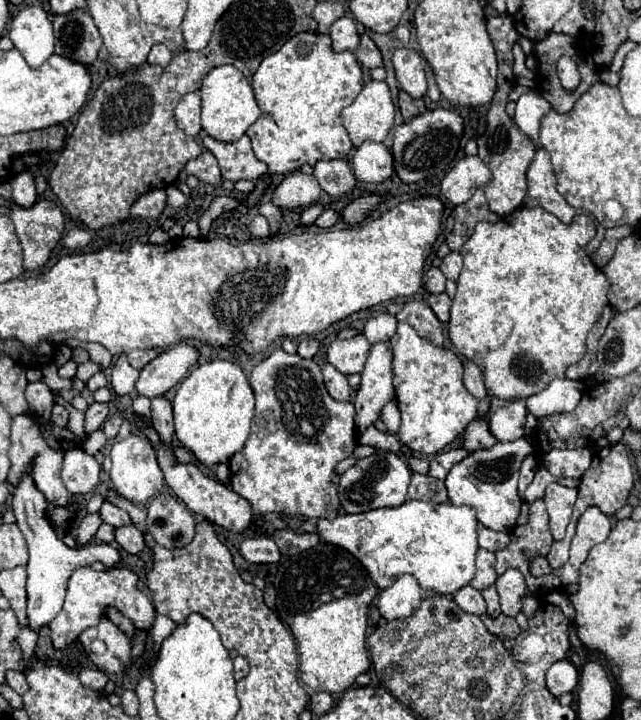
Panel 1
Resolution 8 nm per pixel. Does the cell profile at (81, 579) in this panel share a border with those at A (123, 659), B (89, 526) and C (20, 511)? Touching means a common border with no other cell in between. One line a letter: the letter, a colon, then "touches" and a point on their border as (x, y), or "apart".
A: touches (90, 626)
B: apart
C: touches (66, 590)

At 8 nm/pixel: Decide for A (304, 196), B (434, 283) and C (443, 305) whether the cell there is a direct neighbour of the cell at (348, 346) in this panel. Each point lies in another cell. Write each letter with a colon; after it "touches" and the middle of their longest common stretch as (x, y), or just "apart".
A: apart
B: apart
C: apart

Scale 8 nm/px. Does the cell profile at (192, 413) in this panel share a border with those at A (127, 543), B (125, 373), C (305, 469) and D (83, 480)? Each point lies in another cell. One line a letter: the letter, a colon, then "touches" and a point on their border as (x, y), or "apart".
A: apart
B: apart
C: touches (251, 419)
D: apart

